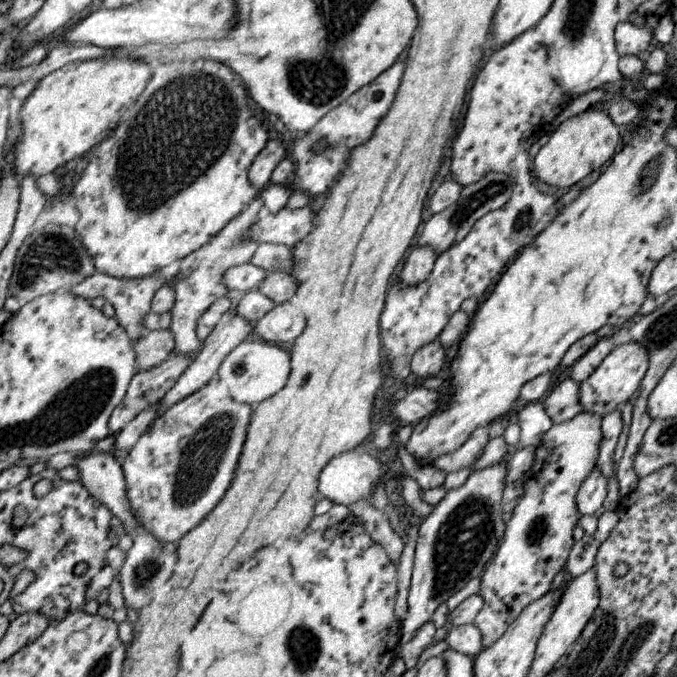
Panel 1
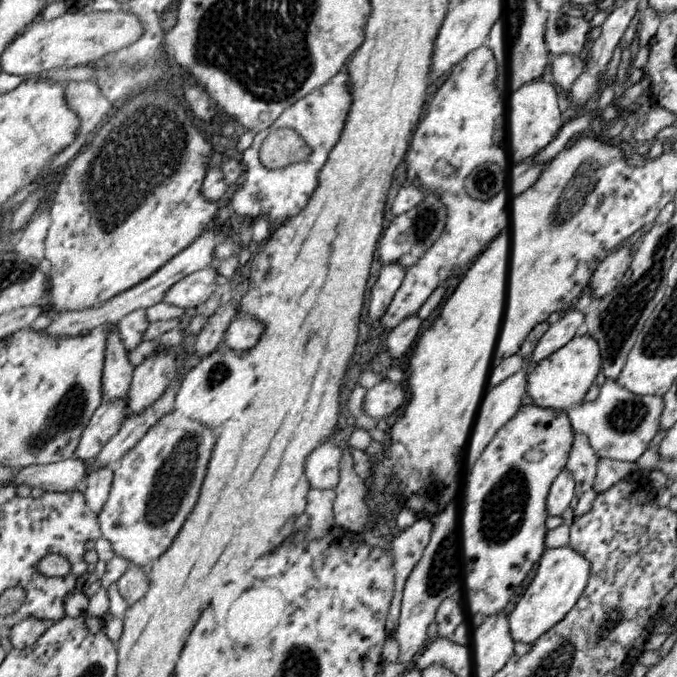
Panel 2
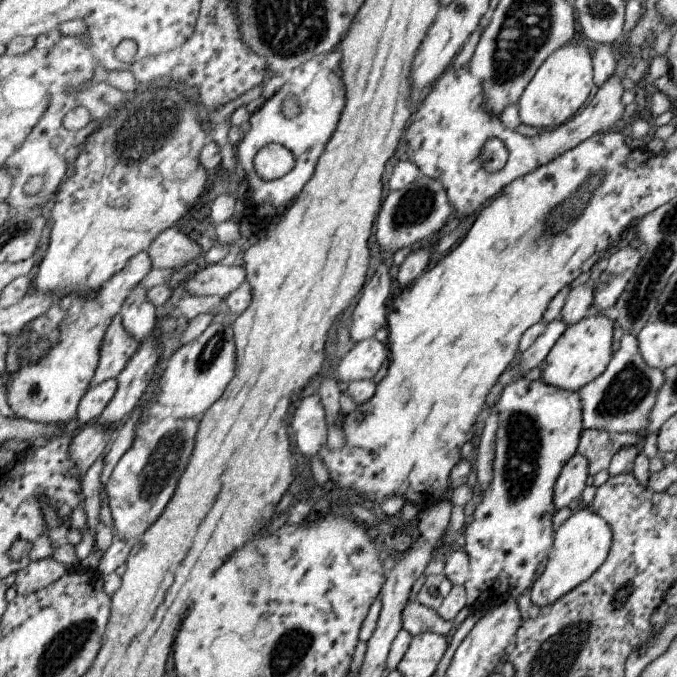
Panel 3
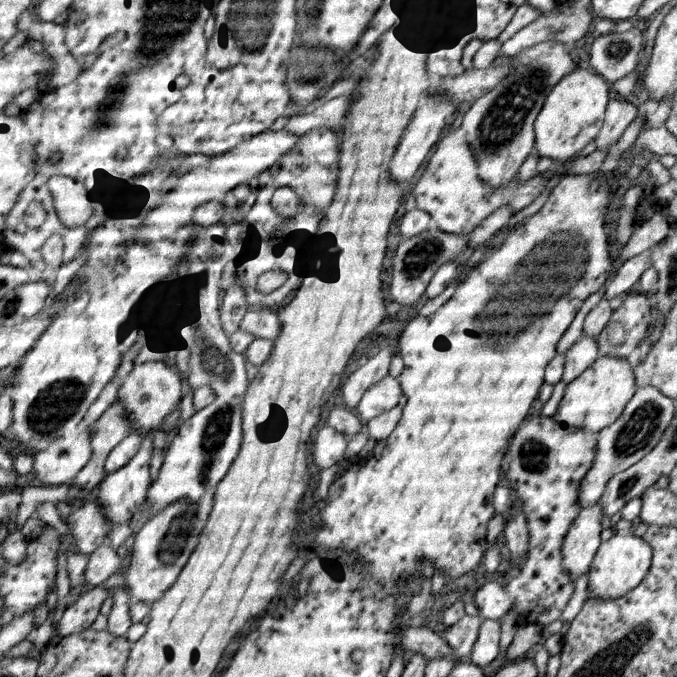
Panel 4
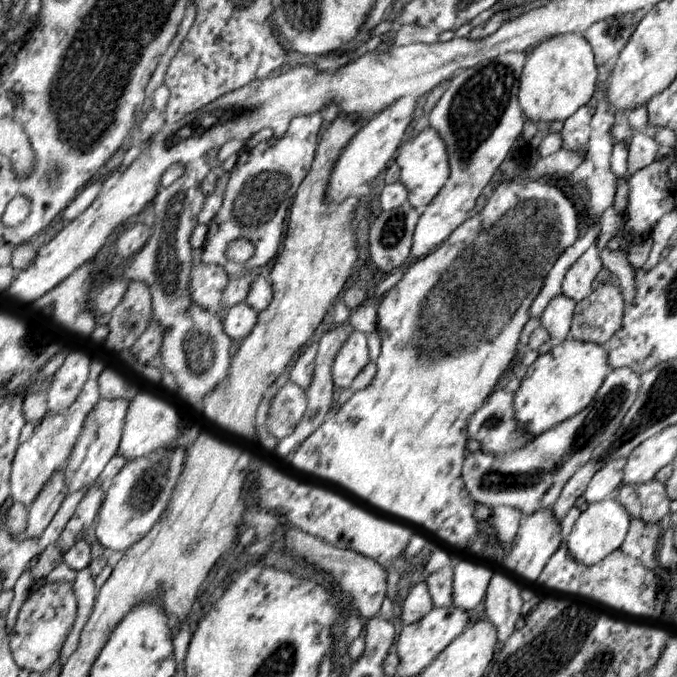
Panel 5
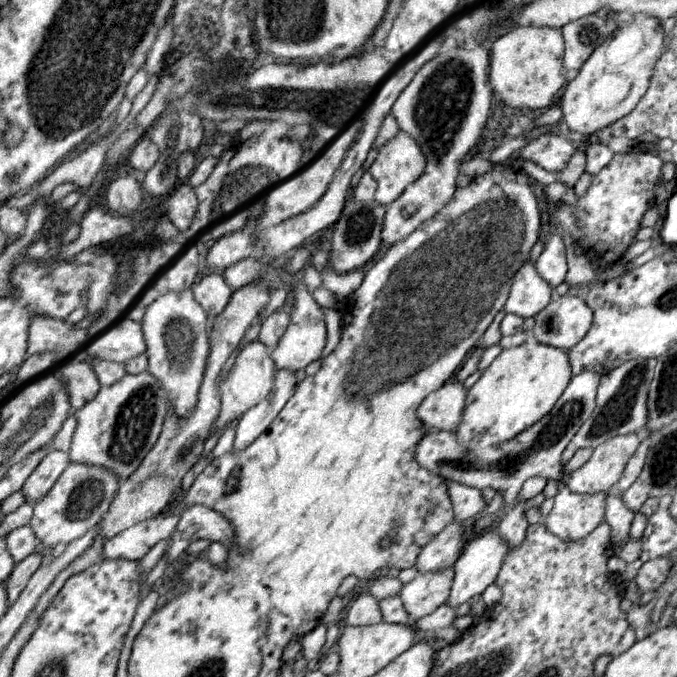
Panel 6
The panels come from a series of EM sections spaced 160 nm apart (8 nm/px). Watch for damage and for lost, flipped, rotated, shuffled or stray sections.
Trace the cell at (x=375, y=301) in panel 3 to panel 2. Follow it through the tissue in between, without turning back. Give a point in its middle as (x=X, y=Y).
(x=391, y=276)

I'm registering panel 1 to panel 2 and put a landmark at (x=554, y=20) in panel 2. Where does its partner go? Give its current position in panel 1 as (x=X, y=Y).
(x=618, y=35)

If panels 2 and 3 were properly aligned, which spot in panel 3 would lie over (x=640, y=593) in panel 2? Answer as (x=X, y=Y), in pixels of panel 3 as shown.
(x=652, y=569)

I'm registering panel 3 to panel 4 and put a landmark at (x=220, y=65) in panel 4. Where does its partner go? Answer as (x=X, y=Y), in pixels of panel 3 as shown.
(x=211, y=17)

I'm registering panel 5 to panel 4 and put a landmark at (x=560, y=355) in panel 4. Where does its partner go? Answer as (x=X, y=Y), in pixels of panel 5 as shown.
(x=536, y=329)

